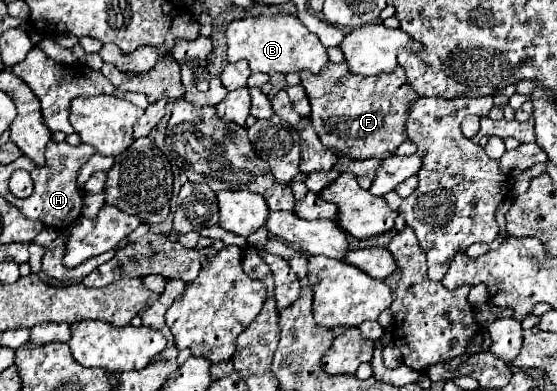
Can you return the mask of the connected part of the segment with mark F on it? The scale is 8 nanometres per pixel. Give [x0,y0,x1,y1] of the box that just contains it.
[301,63,417,159]

